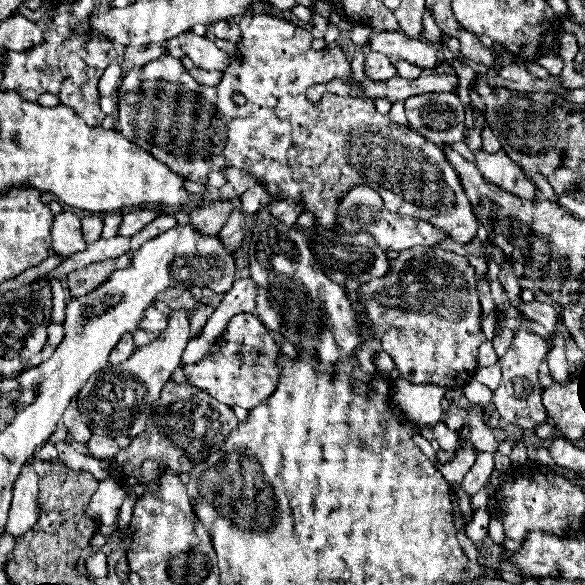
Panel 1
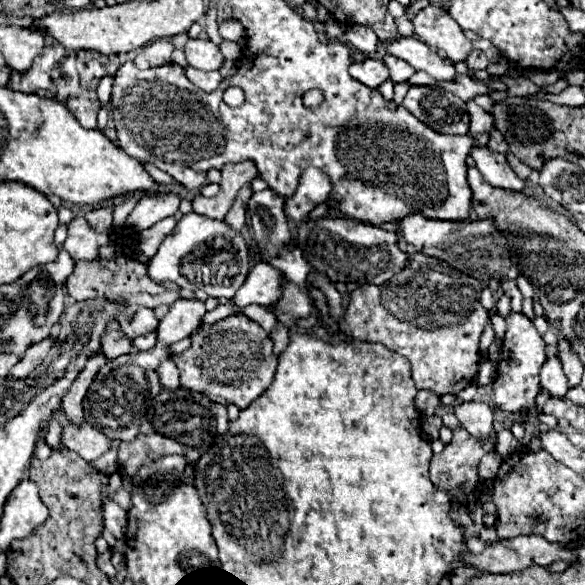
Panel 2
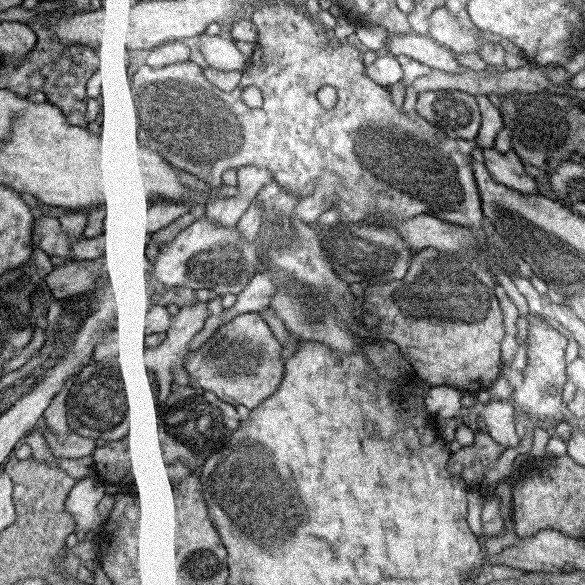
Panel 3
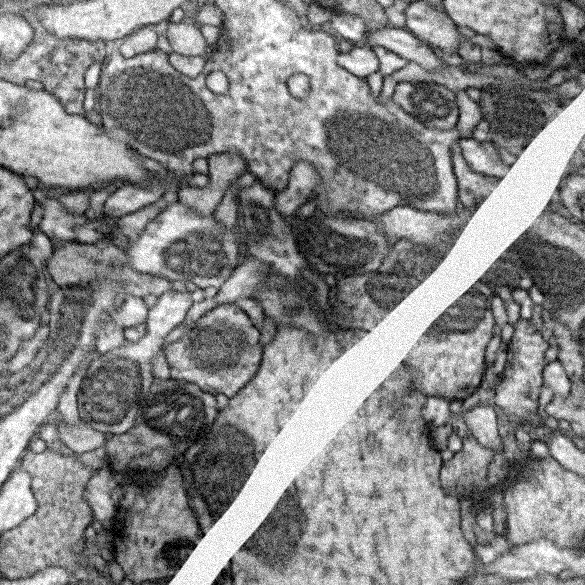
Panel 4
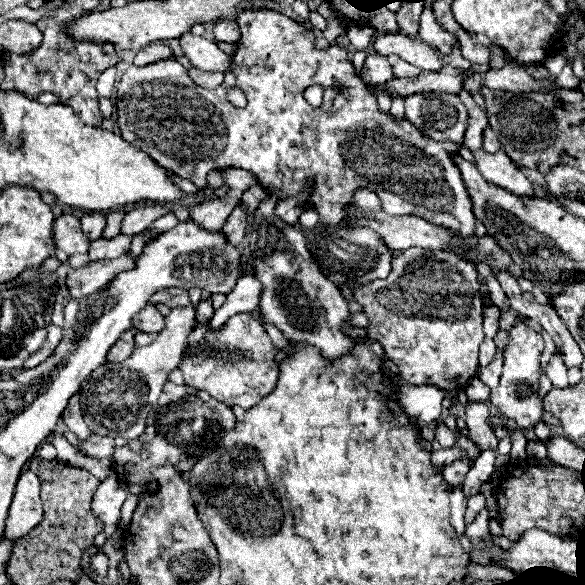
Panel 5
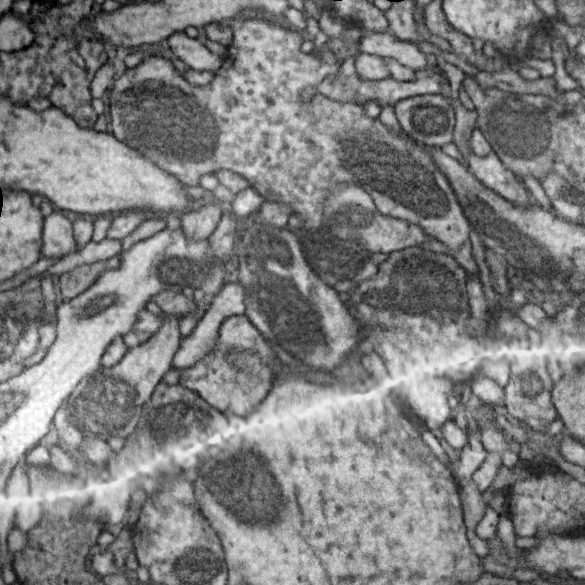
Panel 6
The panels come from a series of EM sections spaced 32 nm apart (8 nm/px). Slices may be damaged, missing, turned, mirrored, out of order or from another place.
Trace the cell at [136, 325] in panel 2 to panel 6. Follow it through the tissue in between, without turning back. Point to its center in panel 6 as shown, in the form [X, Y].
[150, 322]

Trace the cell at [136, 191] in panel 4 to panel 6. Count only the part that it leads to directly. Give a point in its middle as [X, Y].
[125, 223]

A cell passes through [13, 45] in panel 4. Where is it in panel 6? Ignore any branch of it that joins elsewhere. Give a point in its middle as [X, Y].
[12, 33]

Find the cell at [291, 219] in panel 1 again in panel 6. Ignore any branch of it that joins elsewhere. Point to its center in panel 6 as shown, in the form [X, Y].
[273, 213]

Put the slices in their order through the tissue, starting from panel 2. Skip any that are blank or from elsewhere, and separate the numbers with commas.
2, 4, 3, 5, 1, 6

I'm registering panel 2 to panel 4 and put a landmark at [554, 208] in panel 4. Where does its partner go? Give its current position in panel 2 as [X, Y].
[534, 192]

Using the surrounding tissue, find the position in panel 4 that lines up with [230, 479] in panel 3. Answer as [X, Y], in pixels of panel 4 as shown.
[211, 469]

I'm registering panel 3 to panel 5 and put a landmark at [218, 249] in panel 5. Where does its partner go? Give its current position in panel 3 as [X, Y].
[230, 249]

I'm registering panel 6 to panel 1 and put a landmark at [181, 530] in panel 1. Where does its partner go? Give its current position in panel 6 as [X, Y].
[190, 528]

